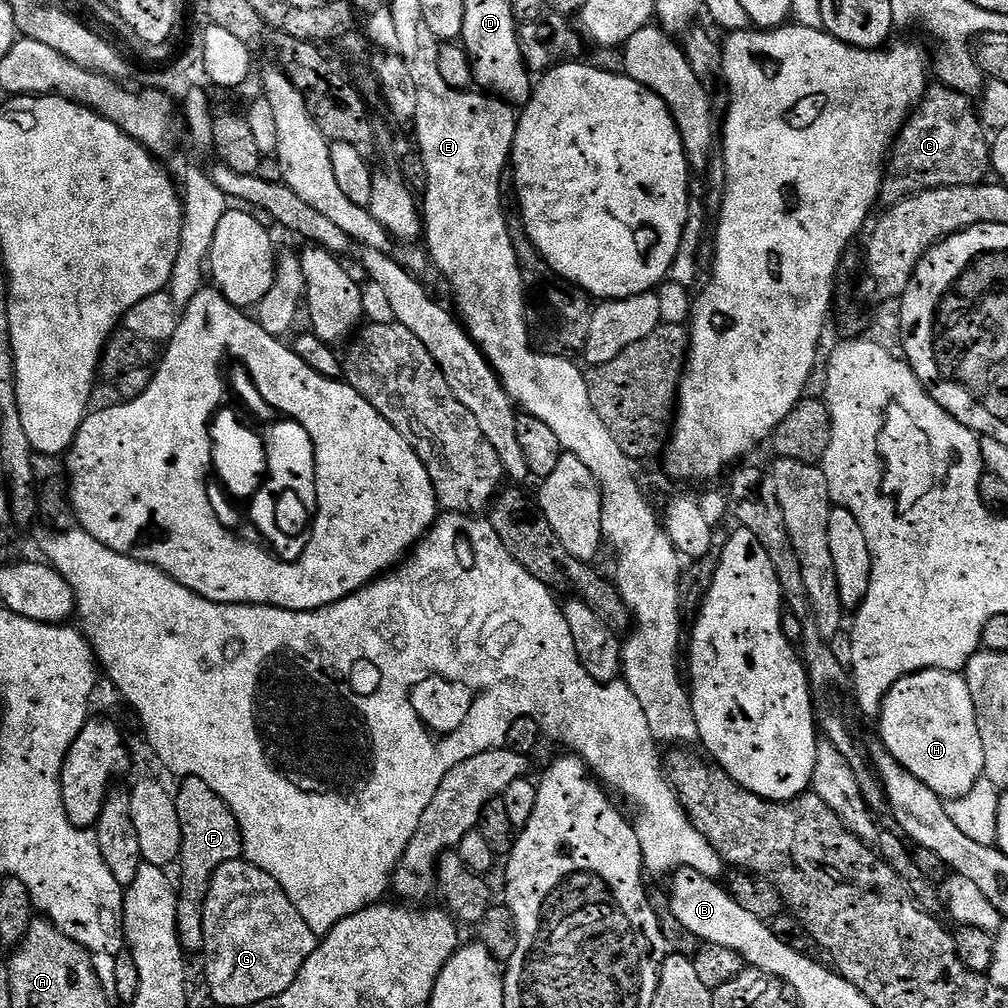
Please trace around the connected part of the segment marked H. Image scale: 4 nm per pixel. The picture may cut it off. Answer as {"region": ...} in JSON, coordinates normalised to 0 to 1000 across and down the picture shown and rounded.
{"region":[[[924,663],[918,667],[896,671],[894,675],[887,677],[887,681],[879,688],[871,717],[874,730],[872,733],[877,743],[895,761],[903,764],[903,768],[907,768],[911,776],[923,780],[923,784],[927,784],[927,788],[931,788],[934,794],[952,794],[958,788],[962,788],[962,784],[966,784],[968,777],[976,770],[976,745],[966,704],[966,692],[962,688],[960,676],[952,667],[936,667]]]}

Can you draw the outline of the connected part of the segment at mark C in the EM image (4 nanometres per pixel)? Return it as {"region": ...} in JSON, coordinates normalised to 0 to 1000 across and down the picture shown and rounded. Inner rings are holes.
{"region":[[[925,85],[917,92],[916,99],[905,108],[905,113],[897,123],[897,128],[889,136],[889,142],[879,160],[877,180],[873,186],[873,198],[884,204],[893,201],[900,194],[910,194],[924,187],[945,187],[946,185],[966,185],[981,178],[984,166],[984,144],[969,108],[964,108],[965,100],[938,85]]]}

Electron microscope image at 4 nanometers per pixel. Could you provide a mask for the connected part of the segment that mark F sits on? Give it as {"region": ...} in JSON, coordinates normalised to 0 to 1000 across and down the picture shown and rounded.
{"region":[[[184,770],[178,775],[178,778],[179,783],[174,783],[173,786],[175,803],[177,804],[177,815],[181,819],[181,839],[179,840],[179,851],[177,854],[179,877],[177,873],[175,922],[177,923],[179,938],[184,945],[190,946],[190,944],[194,944],[194,946],[198,946],[202,942],[202,896],[206,890],[208,875],[212,871],[216,859],[241,850],[242,836],[240,835],[238,820],[228,804],[228,800],[224,796],[220,796],[220,792],[216,792],[216,788],[212,788],[212,784],[208,784],[208,780],[204,780],[204,776],[200,776],[200,772]]]}

